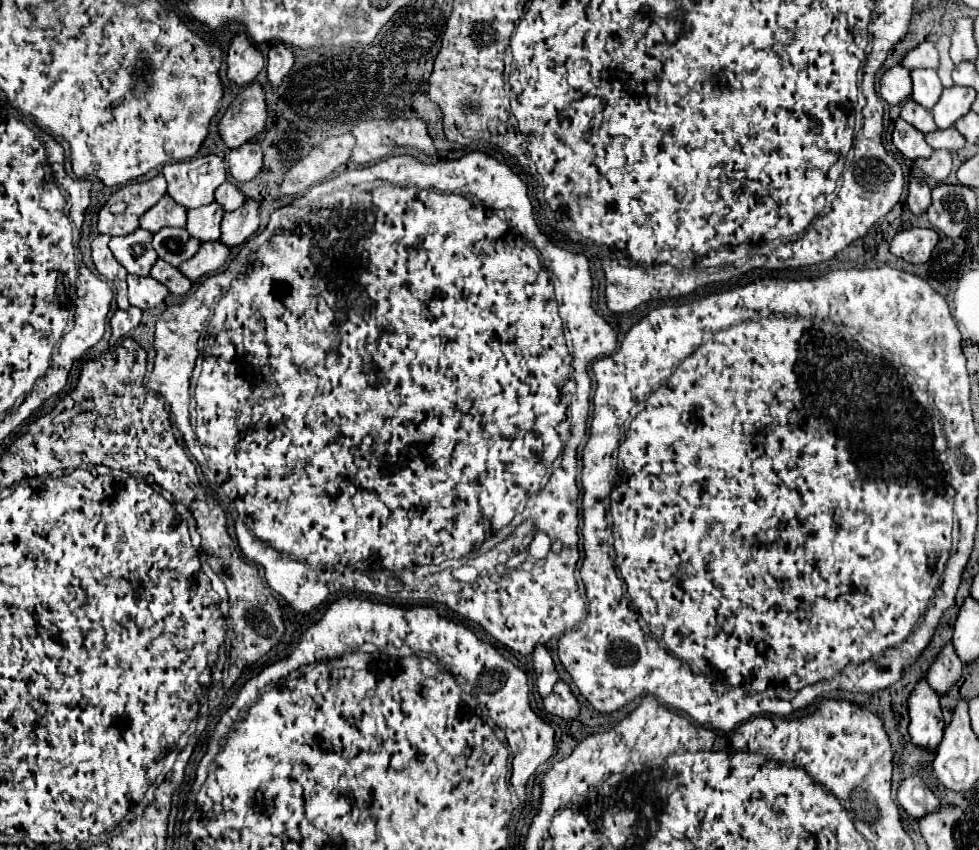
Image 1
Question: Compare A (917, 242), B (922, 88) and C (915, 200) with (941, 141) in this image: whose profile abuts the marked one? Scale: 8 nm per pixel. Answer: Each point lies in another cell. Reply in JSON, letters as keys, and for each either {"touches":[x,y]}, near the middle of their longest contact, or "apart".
{"A":"apart","B":"apart","C":"apart"}

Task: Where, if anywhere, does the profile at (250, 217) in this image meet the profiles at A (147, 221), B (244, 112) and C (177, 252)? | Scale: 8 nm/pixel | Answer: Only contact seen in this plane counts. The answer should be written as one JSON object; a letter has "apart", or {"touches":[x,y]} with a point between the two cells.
{"A":"apart","B":"apart","C":"apart"}

